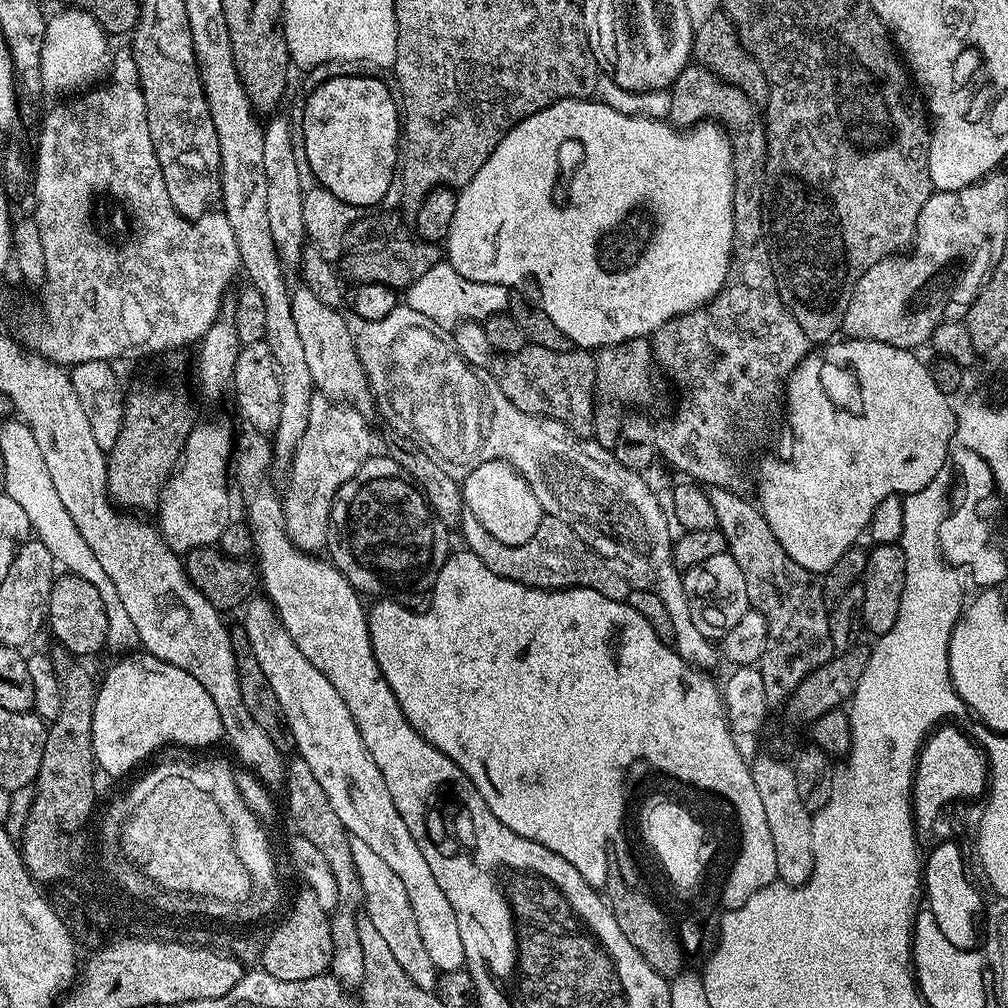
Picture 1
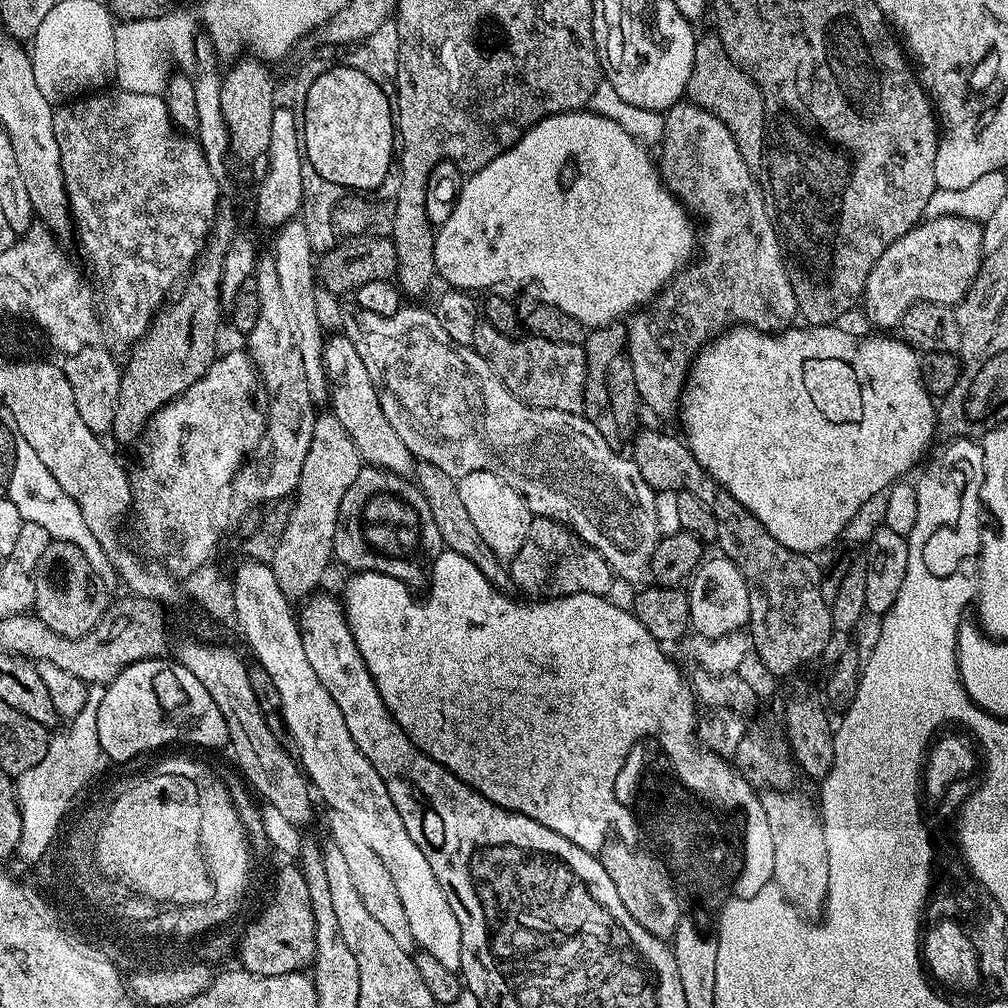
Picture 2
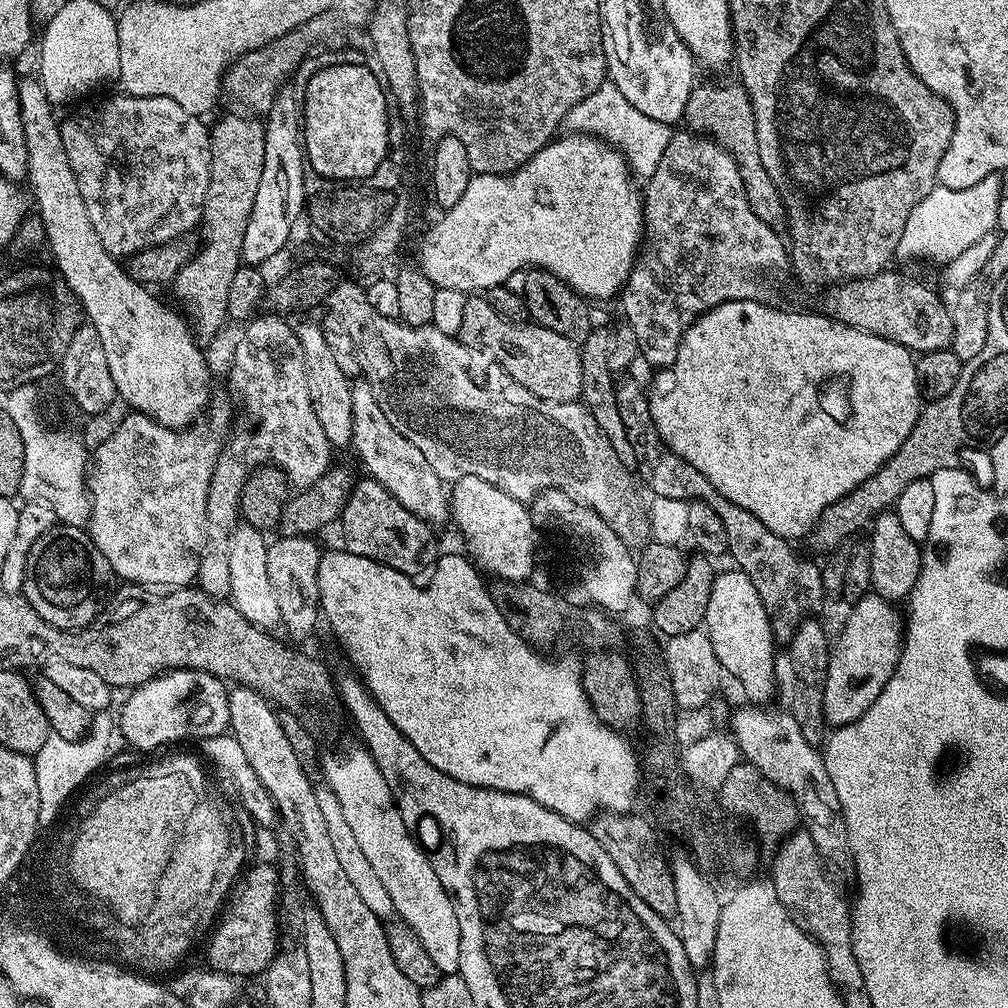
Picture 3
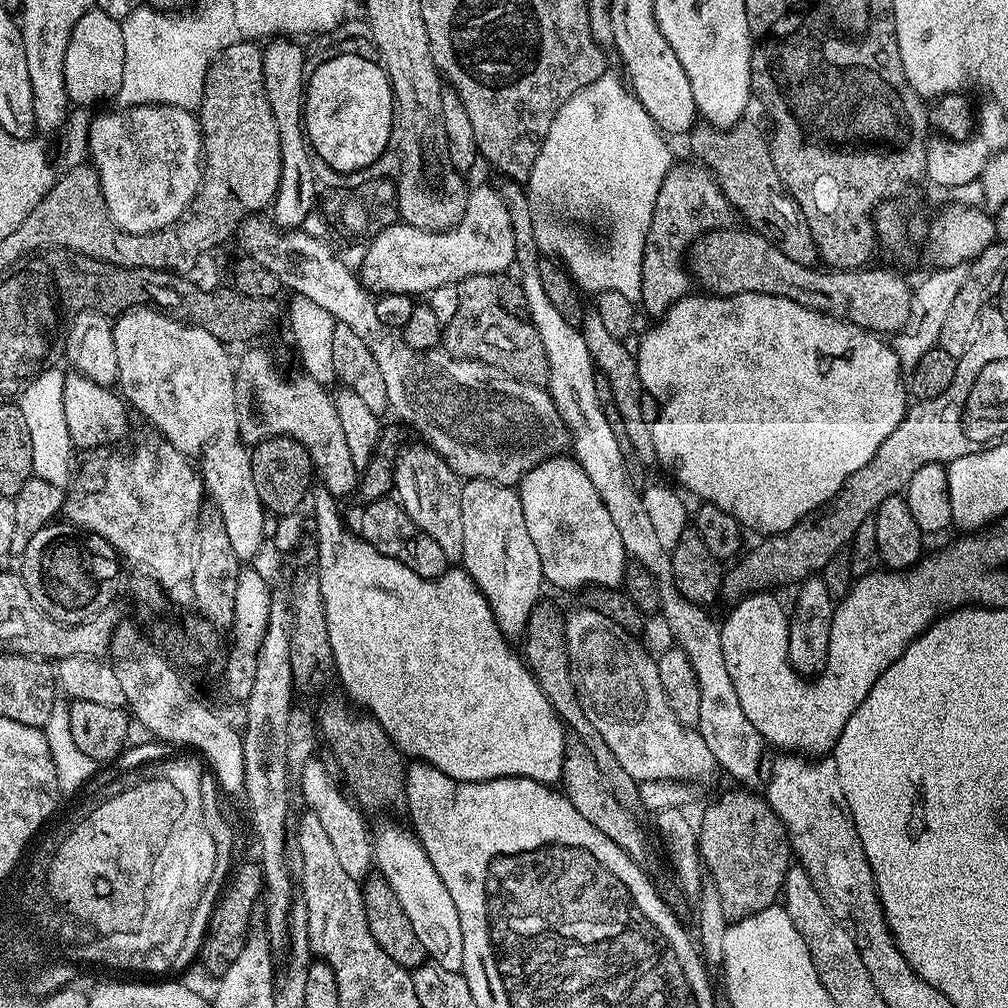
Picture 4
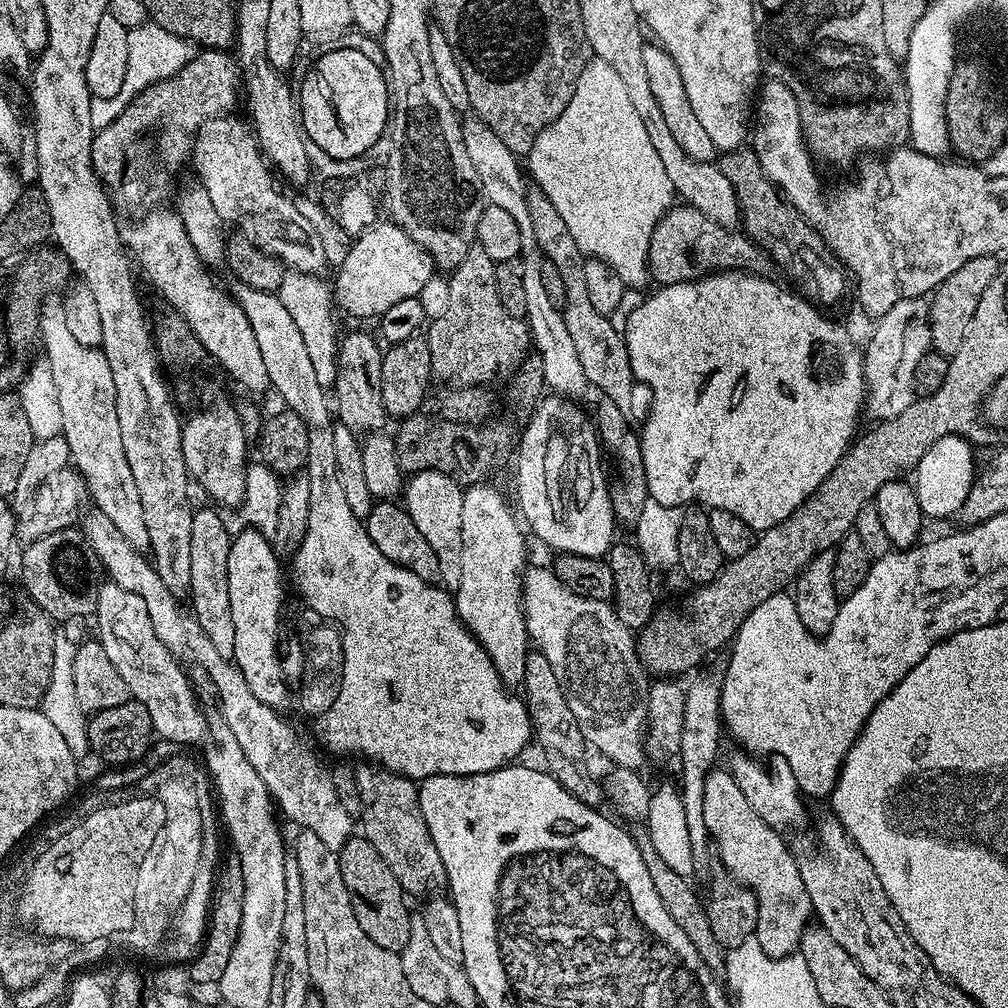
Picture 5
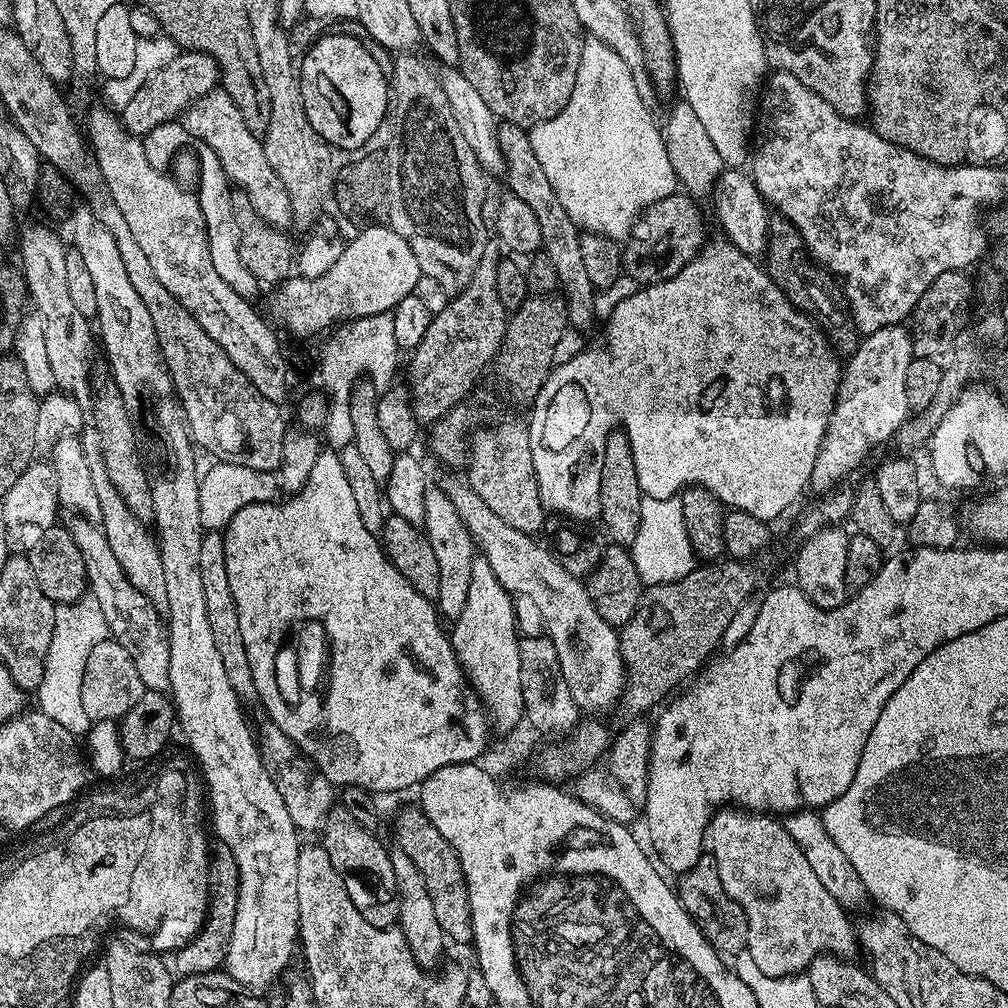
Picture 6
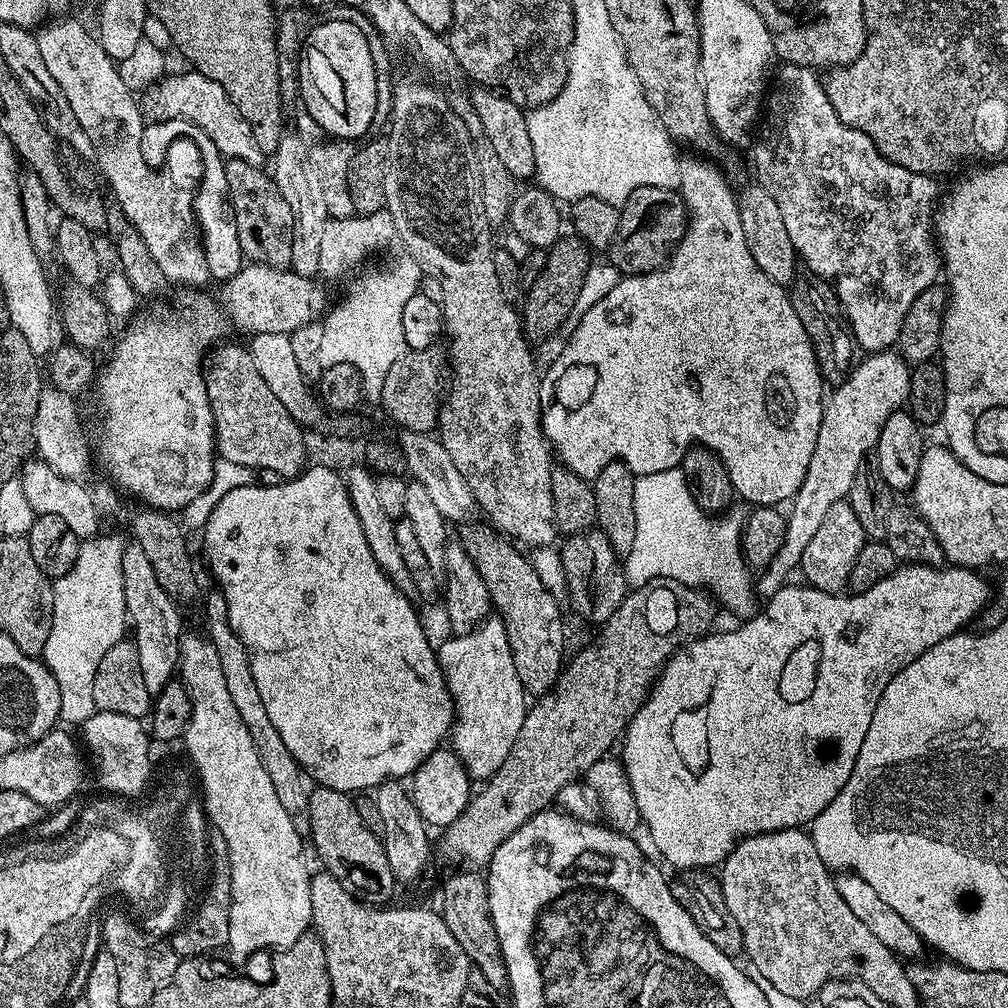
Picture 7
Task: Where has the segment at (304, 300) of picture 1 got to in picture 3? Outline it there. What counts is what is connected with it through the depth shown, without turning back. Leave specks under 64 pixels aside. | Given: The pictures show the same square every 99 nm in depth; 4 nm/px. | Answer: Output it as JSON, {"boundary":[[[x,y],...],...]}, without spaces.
{"boundary":[[[363,378],[353,383],[352,406],[354,430],[351,447],[356,448],[357,454],[360,455],[360,460],[368,471],[365,473],[382,486],[386,486],[386,490],[390,490],[390,494],[394,494],[394,498],[398,498],[398,502],[402,502],[402,506],[410,510],[410,514],[433,526],[444,523],[447,525],[450,520],[449,485],[442,478],[438,478],[438,474],[434,474],[430,462],[426,462],[425,456],[422,455],[422,450],[418,450],[418,446],[414,446],[410,438],[394,430],[390,418],[382,414],[382,406],[378,406],[374,390]]]}

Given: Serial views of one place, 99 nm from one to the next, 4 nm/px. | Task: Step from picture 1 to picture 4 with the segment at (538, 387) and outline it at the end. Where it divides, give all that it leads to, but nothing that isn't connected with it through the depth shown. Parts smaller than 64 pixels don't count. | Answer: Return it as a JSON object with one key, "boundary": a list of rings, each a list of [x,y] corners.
{"boundary":[[[468,276],[458,284],[458,310],[450,322],[443,325],[443,351],[459,360],[481,360],[490,366],[498,366],[506,374],[518,378],[524,384],[547,385],[548,363],[546,350],[542,347],[542,338],[538,338],[538,330],[527,319],[511,316],[498,302],[496,280],[491,276]]]}

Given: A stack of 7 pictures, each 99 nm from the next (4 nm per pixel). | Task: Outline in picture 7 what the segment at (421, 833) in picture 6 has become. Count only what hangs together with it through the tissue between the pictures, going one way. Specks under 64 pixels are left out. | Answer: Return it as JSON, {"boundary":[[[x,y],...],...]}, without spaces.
{"boundary":[[[464,870],[457,876],[448,876],[444,880],[444,885],[440,888],[440,905],[438,911],[440,917],[446,922],[446,927],[450,934],[454,934],[458,946],[466,950],[469,961],[478,971],[484,975],[484,980],[492,990],[504,990],[508,987],[508,975],[504,960],[500,957],[500,947],[498,938],[494,930],[494,924],[490,918],[490,902],[488,901],[488,885],[485,877],[480,876],[479,871]]]}

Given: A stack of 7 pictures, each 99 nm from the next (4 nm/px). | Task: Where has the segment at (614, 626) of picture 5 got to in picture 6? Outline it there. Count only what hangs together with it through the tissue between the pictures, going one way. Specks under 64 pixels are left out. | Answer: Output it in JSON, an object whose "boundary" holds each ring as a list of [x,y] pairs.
{"boundary":[[[463,479],[443,481],[442,487],[450,502],[454,502],[458,518],[466,522],[473,544],[490,562],[490,570],[494,570],[509,596],[532,604],[533,610],[540,615],[543,631],[552,641],[554,650],[558,650],[558,666],[562,666],[562,678],[566,678],[570,698],[574,698],[577,708],[588,714],[604,712],[615,704],[617,707],[624,694],[620,638],[614,625],[598,614],[585,581],[573,574],[555,551],[539,548],[529,533],[514,530],[514,526],[502,522],[502,518],[498,518],[498,514],[494,514]]]}

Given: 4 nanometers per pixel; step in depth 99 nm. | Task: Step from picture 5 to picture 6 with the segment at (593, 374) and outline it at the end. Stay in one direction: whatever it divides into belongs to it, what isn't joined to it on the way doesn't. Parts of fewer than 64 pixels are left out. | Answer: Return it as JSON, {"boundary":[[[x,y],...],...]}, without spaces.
{"boundary":[[[501,123],[496,129],[498,150],[502,150],[504,159],[503,175],[508,176],[507,191],[513,196],[522,198],[526,206],[538,221],[540,231],[540,248],[554,262],[554,270],[558,270],[559,291],[564,298],[568,323],[574,329],[588,328],[592,319],[597,319],[596,293],[590,278],[586,275],[586,266],[582,262],[582,232],[576,223],[566,214],[566,206],[558,202],[558,194],[554,194],[554,186],[550,186],[550,178],[542,170],[542,162],[538,162],[538,154],[534,154],[534,146],[530,142],[528,132],[516,124]]]}

